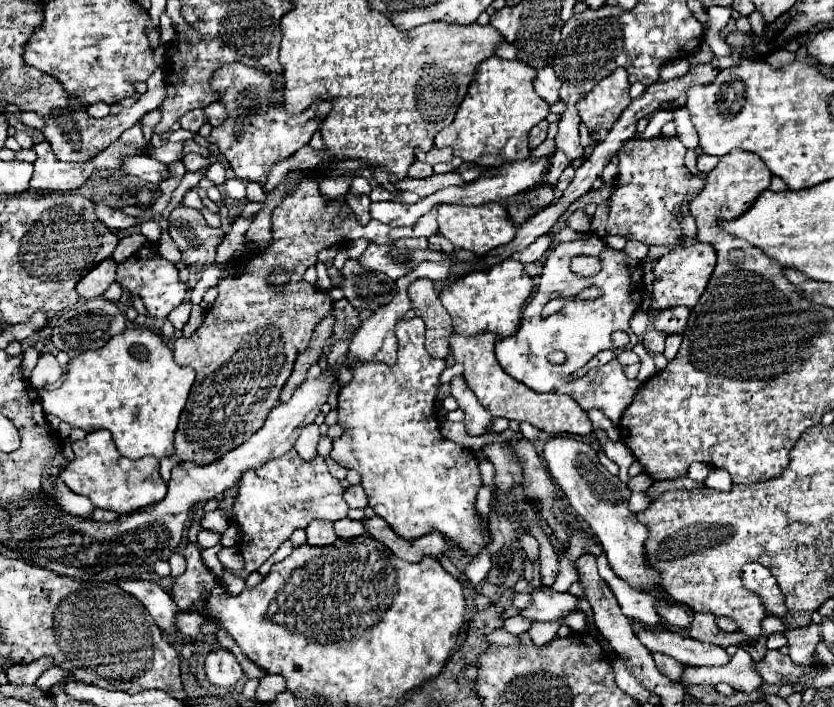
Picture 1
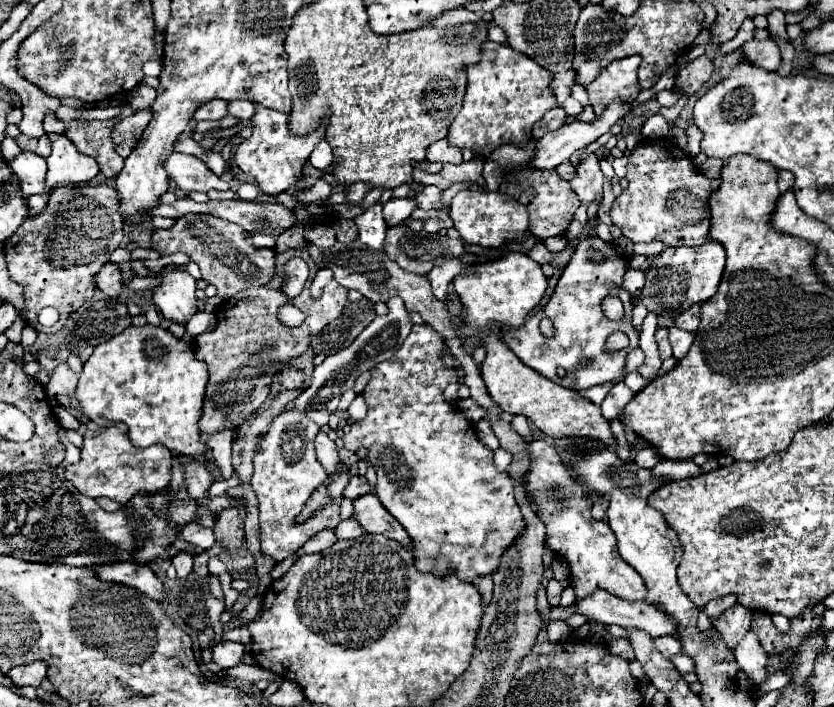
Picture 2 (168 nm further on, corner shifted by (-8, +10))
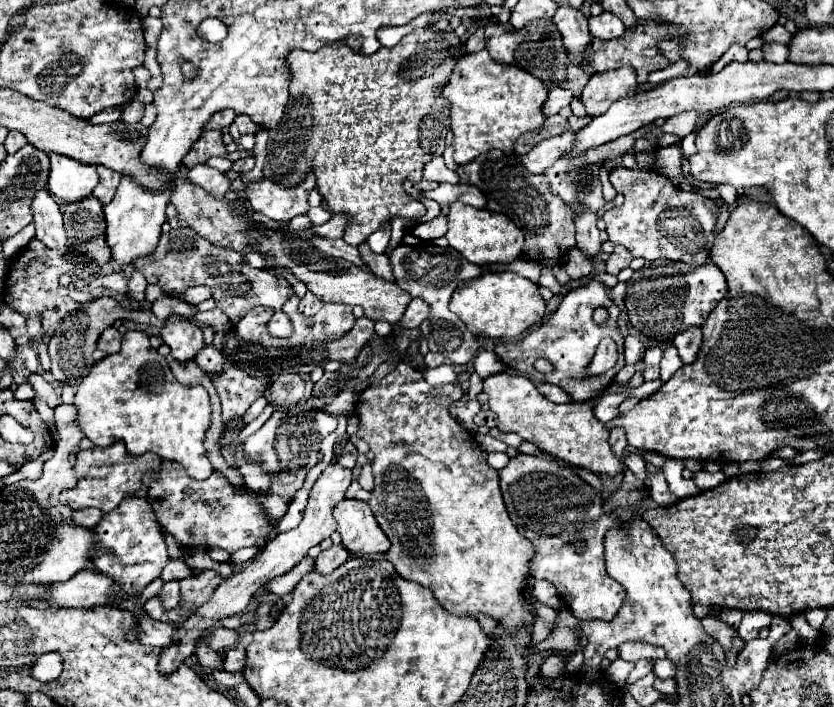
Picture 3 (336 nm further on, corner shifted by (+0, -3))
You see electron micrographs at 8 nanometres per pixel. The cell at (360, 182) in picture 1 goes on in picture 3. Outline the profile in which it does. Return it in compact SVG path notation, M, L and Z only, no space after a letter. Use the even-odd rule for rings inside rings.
M333 215L331 221L327 221L325 225L315 225L313 227L313 237L337 239L337 237L343 237L345 227L347 227L347 217L345 215Z

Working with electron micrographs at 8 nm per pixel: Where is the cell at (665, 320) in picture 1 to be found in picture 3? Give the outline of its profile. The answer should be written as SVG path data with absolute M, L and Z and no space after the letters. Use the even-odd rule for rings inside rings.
M691 327L691 329L683 331L683 333L679 333L675 337L675 341L673 341L673 345L677 347L679 357L681 357L681 361L685 365L689 365L689 363L693 363L697 359L701 343L703 343L703 335L701 335L701 331L697 327Z

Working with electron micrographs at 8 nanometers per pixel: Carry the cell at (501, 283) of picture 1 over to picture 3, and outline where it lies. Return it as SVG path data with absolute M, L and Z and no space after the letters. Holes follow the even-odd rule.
M485 271L477 279L471 279L465 287L461 287L461 289L457 289L453 293L449 309L467 325L467 329L473 335L493 337L493 339L505 339L507 341L507 339L517 339L523 331L527 331L529 327L533 327L535 323L539 323L543 319L543 315L545 315L545 301L539 295L539 285L535 285L529 279L519 277L517 273L509 273L509 271L503 271L503 273Z

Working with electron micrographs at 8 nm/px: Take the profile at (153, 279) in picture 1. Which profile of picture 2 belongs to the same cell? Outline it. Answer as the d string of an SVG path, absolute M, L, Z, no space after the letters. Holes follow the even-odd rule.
M131 260L131 268L137 276L151 276L161 280L161 284L153 288L153 302L165 318L185 324L187 318L199 310L199 300L195 296L197 280L183 266L151 272L143 266L143 260Z

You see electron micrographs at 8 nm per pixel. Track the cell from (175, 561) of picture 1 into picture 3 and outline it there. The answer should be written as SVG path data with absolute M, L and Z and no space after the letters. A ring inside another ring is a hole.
M179 581L165 583L161 593L159 593L159 597L161 597L161 603L163 603L165 611L177 607L177 603L179 603Z

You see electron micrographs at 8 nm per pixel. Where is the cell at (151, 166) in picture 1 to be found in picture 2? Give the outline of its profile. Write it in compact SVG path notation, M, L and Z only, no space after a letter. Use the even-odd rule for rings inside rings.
M173 152L165 162L165 170L169 178L177 184L177 188L189 196L191 192L209 192L209 190L229 190L231 186L215 176L197 156Z

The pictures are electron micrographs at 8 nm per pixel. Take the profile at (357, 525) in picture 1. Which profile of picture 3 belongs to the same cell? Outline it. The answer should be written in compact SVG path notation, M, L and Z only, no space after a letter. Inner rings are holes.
M333 545L333 547L329 547L327 551L321 551L321 553L319 553L319 557L315 559L313 571L321 573L321 575L327 575L327 573L331 573L335 567L339 567L341 563L345 563L347 557L349 557L349 553L345 551L343 545Z

